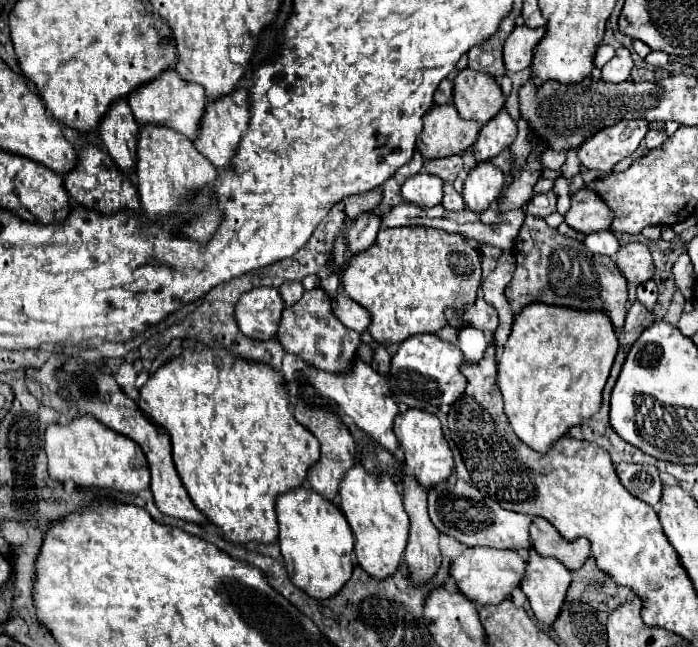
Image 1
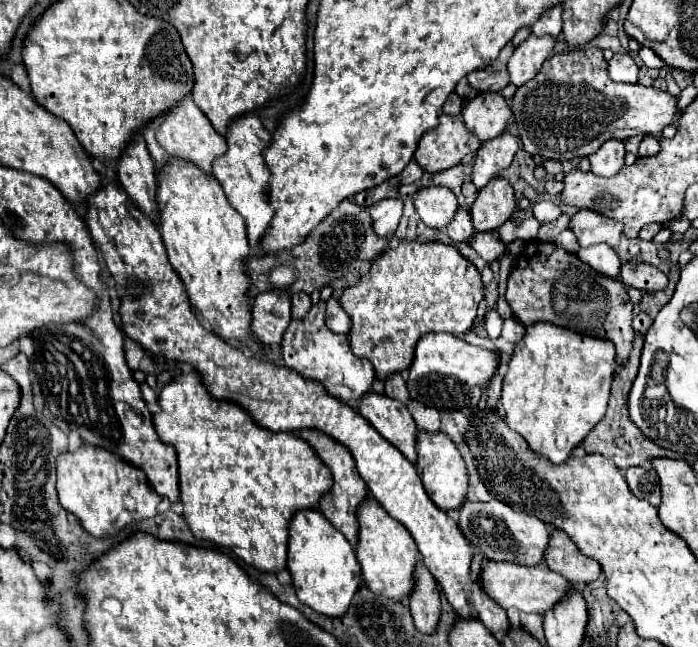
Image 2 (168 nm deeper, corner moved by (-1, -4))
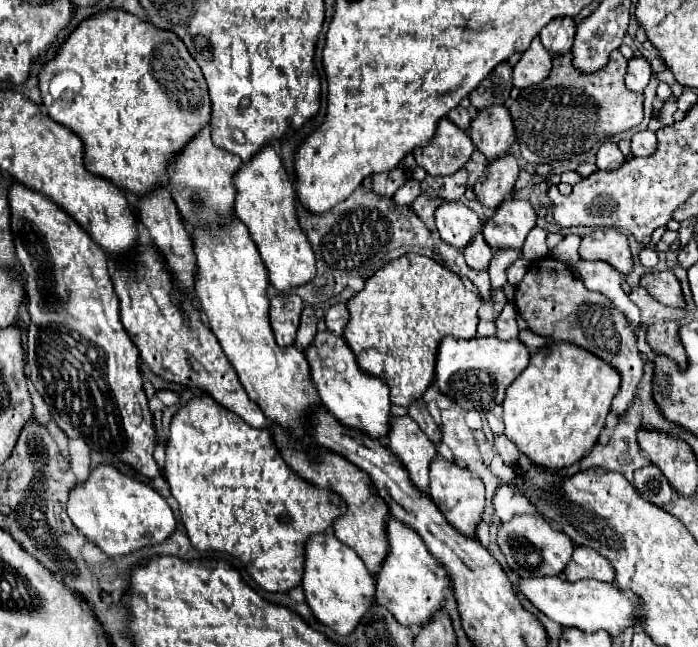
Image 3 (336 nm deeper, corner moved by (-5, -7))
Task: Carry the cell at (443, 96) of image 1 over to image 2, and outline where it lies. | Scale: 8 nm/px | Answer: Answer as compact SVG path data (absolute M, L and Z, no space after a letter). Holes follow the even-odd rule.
M451 93L443 105L443 113L447 115L457 115L461 113L461 107L463 107L463 99L457 95L457 93Z

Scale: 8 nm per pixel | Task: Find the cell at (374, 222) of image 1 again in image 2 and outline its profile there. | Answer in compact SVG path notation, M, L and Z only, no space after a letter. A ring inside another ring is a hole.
M395 197L395 199L383 199L375 205L369 207L369 215L371 215L371 225L375 235L379 235L381 239L391 239L395 235L395 229L399 225L403 213L403 203Z

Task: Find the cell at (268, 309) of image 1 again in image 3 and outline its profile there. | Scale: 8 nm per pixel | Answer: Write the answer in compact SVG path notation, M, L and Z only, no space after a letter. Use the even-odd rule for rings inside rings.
M277 294L271 298L271 328L277 344L291 346L295 342L295 334L299 328L299 318L303 312L303 300L297 294Z

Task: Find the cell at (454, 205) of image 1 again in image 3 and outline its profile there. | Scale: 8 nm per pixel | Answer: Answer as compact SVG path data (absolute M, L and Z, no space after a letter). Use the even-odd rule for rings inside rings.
M481 232L473 238L471 246L467 246L467 250L463 250L463 254L465 254L467 264L473 270L487 270L491 258L493 258L493 250L491 250L491 246L487 246L487 242L485 242Z

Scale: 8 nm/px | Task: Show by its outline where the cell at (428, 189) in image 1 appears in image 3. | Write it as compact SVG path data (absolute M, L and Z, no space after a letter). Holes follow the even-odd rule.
M443 202L435 212L441 240L455 248L465 248L481 230L479 216L461 202Z

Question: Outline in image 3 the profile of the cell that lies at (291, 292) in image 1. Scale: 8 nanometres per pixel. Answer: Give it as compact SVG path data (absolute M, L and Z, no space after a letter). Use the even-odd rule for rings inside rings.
M307 306L307 308L303 310L303 314L301 314L301 324L299 324L299 330L297 330L297 340L295 340L295 344L305 350L307 346L311 346L315 334L317 334L317 316L315 316L313 308Z

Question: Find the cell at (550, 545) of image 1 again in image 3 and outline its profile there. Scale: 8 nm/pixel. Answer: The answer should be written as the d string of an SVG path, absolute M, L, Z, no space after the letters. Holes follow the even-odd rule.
M575 546L573 558L565 570L565 578L569 582L577 582L585 578L613 582L615 570L603 556L599 556L597 550L591 550L589 546Z

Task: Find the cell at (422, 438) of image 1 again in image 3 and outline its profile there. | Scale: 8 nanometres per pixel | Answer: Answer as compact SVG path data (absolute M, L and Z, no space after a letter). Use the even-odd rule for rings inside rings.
M435 456L435 462L431 464L431 486L429 486L429 496L437 504L437 508L443 512L447 522L461 532L463 536L477 538L477 524L481 522L481 514L485 510L485 488L483 482L473 476L469 470L459 468L457 464L447 462L443 456Z

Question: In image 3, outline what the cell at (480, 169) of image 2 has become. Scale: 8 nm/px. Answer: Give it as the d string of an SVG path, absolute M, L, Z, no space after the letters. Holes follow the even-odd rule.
M505 154L503 158L489 162L485 174L479 178L479 182L473 188L477 200L487 208L497 210L501 202L511 198L517 176L519 176L519 166L513 156Z

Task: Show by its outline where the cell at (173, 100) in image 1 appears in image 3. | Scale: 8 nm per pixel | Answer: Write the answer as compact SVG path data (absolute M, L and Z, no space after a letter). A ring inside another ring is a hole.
M203 128L199 136L195 136L187 148L171 162L169 166L169 192L171 198L175 200L179 214L187 222L191 230L207 226L207 222L223 222L229 220L235 212L235 184L233 176L241 168L241 158L227 152L219 150L211 142L211 132L209 128Z

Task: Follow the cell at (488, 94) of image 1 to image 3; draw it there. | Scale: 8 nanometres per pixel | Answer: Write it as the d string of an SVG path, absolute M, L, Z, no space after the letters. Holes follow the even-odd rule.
M493 106L489 110L479 112L471 122L469 136L475 148L487 158L487 162L493 162L495 158L507 154L515 142L513 120L507 108Z

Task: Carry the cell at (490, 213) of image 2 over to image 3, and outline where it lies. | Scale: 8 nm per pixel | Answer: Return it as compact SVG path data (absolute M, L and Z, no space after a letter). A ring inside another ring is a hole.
M525 200L503 202L495 216L483 224L483 236L493 250L521 250L527 234L535 228L537 214Z

